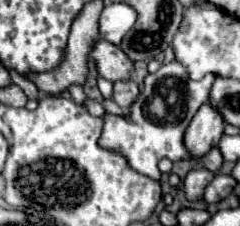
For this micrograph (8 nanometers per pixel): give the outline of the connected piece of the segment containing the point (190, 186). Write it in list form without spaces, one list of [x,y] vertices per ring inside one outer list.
[[[193,169],[183,179],[183,193],[189,201],[203,201],[203,191],[215,175],[207,169]]]

